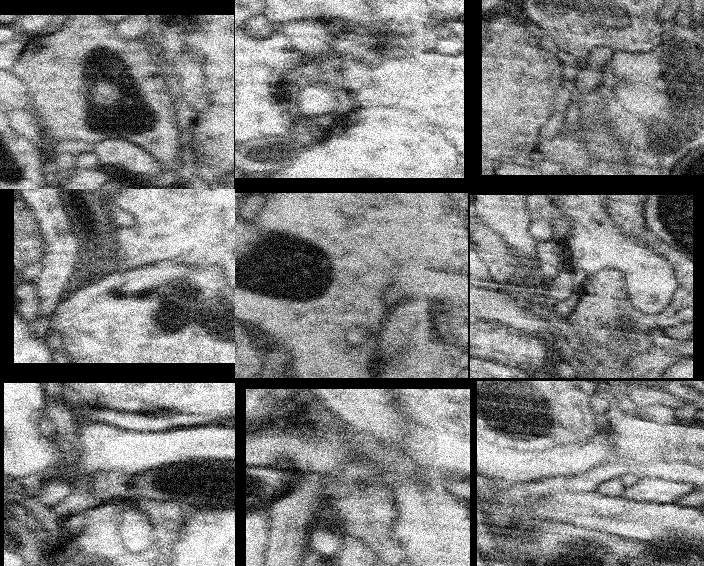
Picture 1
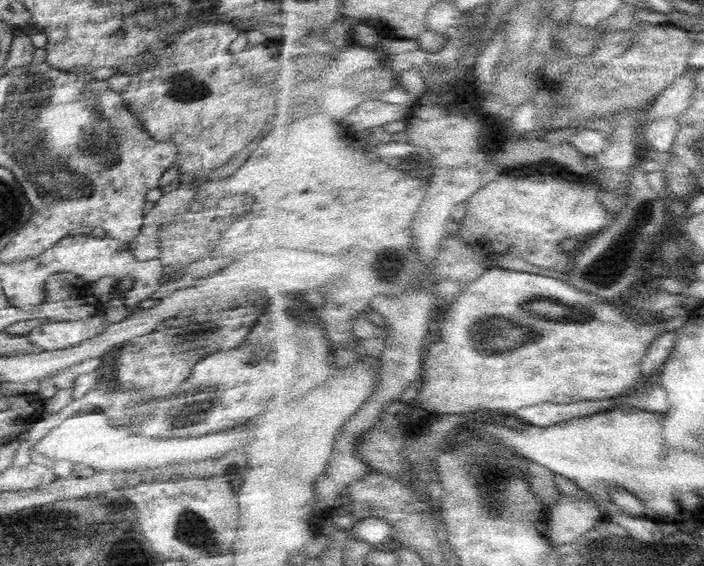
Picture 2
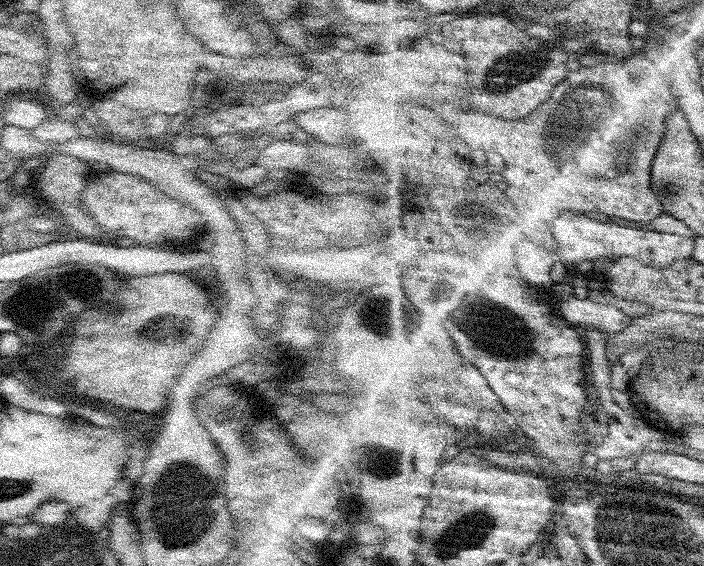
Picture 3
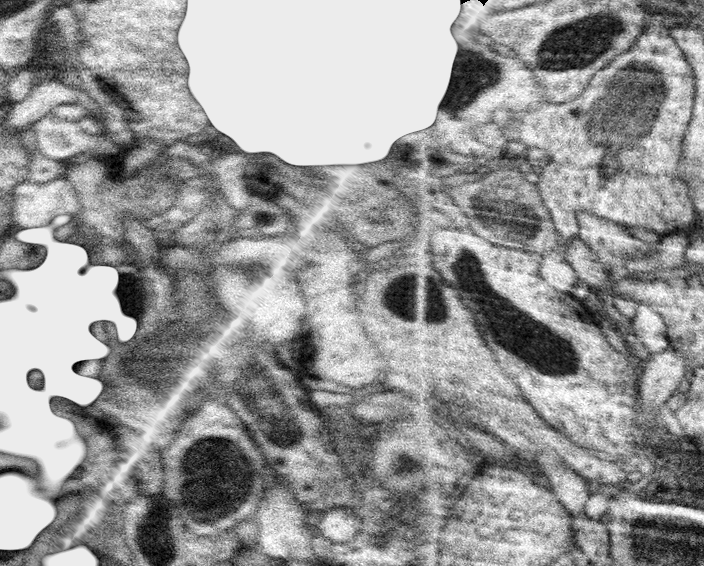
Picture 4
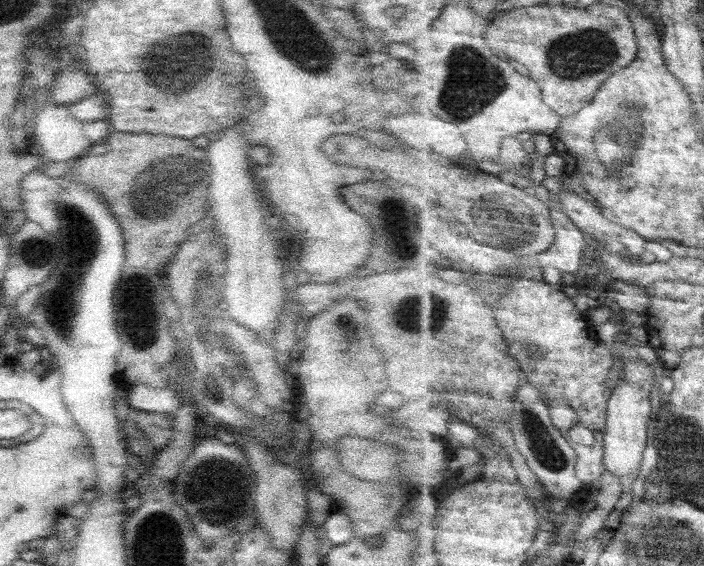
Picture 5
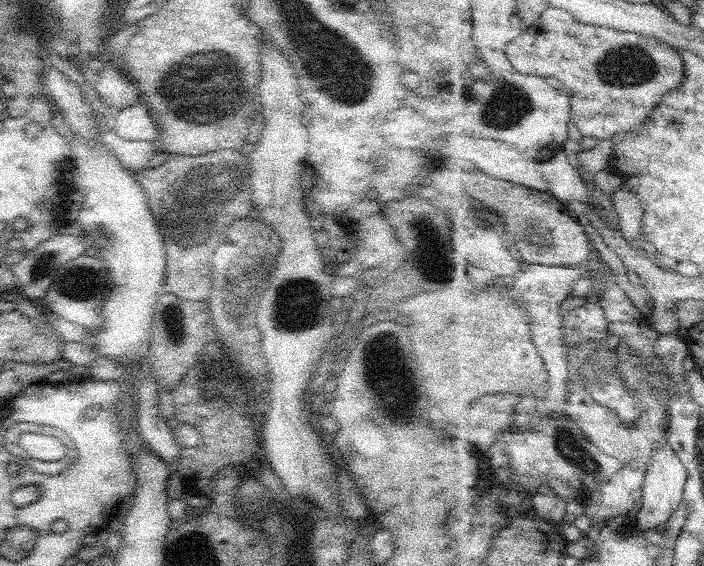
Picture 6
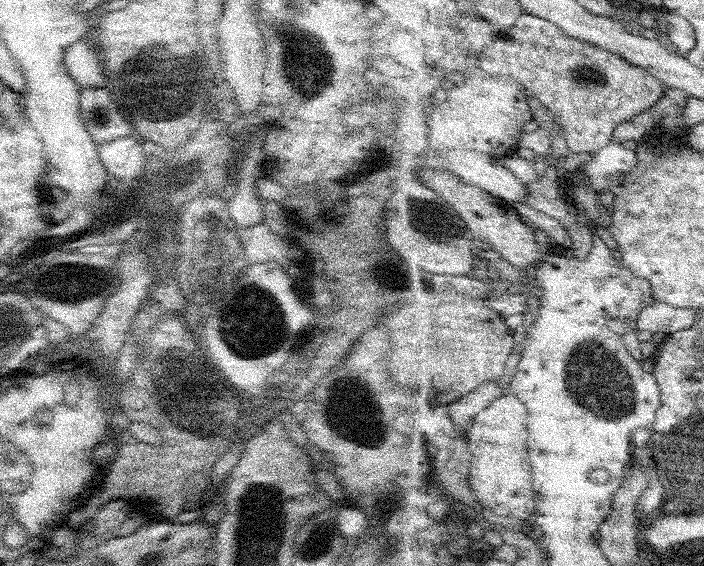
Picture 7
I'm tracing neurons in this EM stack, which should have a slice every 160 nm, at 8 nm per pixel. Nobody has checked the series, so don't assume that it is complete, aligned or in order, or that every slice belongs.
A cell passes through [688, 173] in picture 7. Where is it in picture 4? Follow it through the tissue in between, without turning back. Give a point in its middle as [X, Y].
[619, 145]

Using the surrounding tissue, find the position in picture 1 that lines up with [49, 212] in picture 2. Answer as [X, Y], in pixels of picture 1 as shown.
[633, 209]

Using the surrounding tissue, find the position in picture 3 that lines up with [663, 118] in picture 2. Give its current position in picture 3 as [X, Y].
[8, 116]

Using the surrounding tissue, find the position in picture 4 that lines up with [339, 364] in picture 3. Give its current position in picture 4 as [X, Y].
[366, 345]

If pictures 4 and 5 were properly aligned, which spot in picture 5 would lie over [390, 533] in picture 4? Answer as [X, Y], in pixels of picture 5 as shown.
[385, 536]

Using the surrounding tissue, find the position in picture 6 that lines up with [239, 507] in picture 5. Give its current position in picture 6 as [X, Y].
[276, 526]

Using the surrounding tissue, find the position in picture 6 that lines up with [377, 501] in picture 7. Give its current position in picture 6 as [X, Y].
[426, 500]

